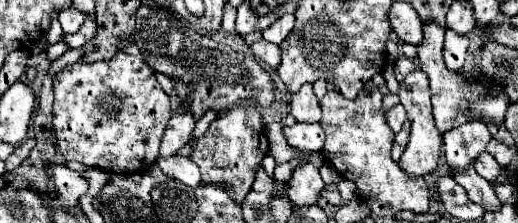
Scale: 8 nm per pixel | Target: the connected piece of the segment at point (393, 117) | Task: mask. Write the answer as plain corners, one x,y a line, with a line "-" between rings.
397,104
395,108
391,108
389,112
385,112
385,118
387,118
387,124
389,124
389,128
397,134
399,130
401,130
401,126
403,126
403,122
407,120
407,114
405,114
405,110
403,110
403,106
401,104

